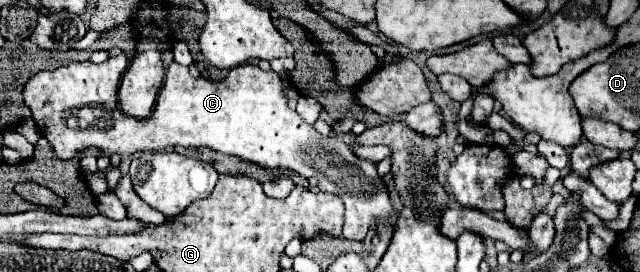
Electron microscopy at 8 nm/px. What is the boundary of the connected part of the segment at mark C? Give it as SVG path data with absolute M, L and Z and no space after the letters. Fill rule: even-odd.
M117 55L113 59L107 59L101 65L93 65L89 61L85 63L71 63L69 67L59 67L61 73L57 77L51 77L49 85L49 103L43 105L43 109L33 111L33 121L37 123L41 135L53 145L53 151L59 159L75 159L85 149L99 149L101 155L111 157L113 153L119 155L133 155L137 151L161 151L165 147L209 147L213 151L235 155L245 161L253 161L267 169L291 169L303 177L317 177L319 189L333 193L341 197L345 203L345 225L343 225L343 237L363 241L369 223L373 219L391 219L393 217L393 205L389 201L389 193L383 185L383 179L377 175L377 165L365 159L359 159L353 155L351 147L343 143L339 137L323 137L313 129L313 125L307 125L293 109L287 107L287 101L281 93L283 81L273 71L261 71L259 67L237 67L231 69L229 75L221 83L205 81L203 77L193 79L189 69L171 63L165 75L165 83L159 91L155 109L147 119L135 119L121 111L117 103L117 89L119 79L123 75L123 61L125 55Z

